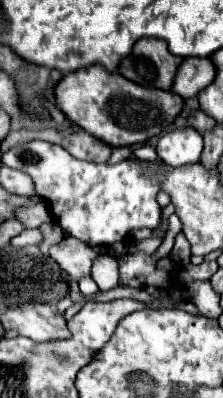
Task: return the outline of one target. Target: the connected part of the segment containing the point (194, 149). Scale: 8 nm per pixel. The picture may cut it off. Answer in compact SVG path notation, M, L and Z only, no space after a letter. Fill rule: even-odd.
M193 128L171 130L157 144L159 158L173 168L197 164L201 160L201 152L203 136Z

